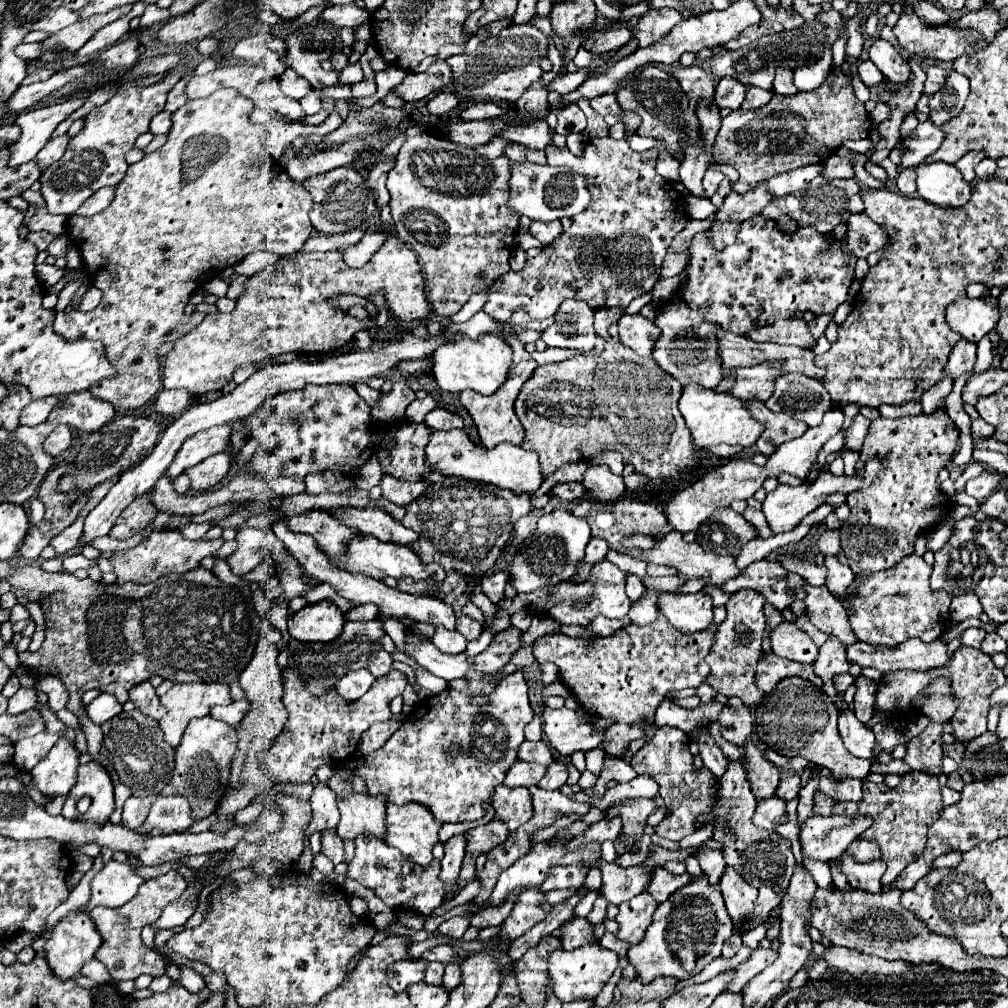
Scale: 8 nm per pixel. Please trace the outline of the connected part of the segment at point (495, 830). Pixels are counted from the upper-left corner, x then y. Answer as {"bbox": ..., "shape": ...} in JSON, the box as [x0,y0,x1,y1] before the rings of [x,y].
{"bbox":[460,819,508,885],"shape":[[[492,819],[488,821],[486,825],[482,827],[476,827],[476,829],[470,829],[468,831],[468,845],[466,845],[466,861],[462,865],[462,871],[460,871],[460,885],[466,885],[470,883],[472,879],[476,879],[476,873],[474,873],[474,863],[476,863],[476,857],[484,851],[490,851],[492,847],[496,847],[496,843],[502,843],[506,837],[508,837],[508,827],[504,821],[500,819]]]}

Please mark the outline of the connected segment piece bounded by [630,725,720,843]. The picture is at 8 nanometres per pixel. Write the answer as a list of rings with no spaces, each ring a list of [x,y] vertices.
[[[660,727],[656,731],[656,735],[652,737],[652,741],[648,741],[648,745],[644,745],[630,761],[632,769],[638,775],[650,775],[658,785],[660,785],[660,797],[666,801],[670,815],[664,817],[664,821],[660,821],[660,825],[654,827],[658,837],[666,837],[670,841],[680,841],[682,837],[690,835],[696,831],[696,817],[704,817],[706,823],[702,827],[714,825],[712,823],[712,811],[718,805],[720,799],[720,791],[716,789],[716,785],[712,785],[712,773],[708,773],[708,769],[696,769],[692,763],[692,753],[688,749],[688,735],[676,727]]]

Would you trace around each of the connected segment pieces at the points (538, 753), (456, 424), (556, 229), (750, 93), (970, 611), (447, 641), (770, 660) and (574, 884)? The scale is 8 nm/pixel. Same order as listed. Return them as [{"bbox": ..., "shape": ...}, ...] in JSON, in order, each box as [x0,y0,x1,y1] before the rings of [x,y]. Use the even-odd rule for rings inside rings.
[{"bbox":[518,741,554,765],"shape":[[[524,741],[524,743],[520,745],[518,759],[522,759],[522,761],[530,761],[530,763],[548,765],[548,763],[550,763],[554,757],[552,757],[552,751],[550,751],[550,747],[548,747],[544,741],[538,741],[538,743]]]},{"bbox":[424,409,462,431],"shape":[[[432,409],[426,417],[424,423],[430,429],[438,429],[438,431],[450,431],[450,429],[462,429],[462,419],[456,413],[450,413],[446,409]]]},{"bbox":[530,219,562,245],"shape":[[[556,219],[556,221],[550,221],[550,223],[540,223],[540,221],[534,221],[530,225],[530,233],[542,243],[542,245],[550,245],[560,233],[562,233],[562,223]]]},{"bbox":[742,85,772,109],"shape":[[[746,85],[746,99],[742,103],[742,109],[758,109],[760,105],[766,105],[768,99],[772,99],[772,91],[756,89],[754,85]]]},{"bbox":[950,593,982,621],"shape":[[[966,593],[964,597],[954,597],[950,607],[954,621],[964,621],[968,617],[978,617],[982,613],[982,605],[974,593]]]},{"bbox":[432,627,466,653],"shape":[[[438,627],[432,643],[442,651],[442,653],[462,653],[466,649],[466,639],[458,631],[448,631],[444,627]]]},{"bbox":[756,653,796,693],"shape":[[[764,653],[758,661],[758,673],[756,673],[756,685],[760,691],[770,693],[774,685],[786,677],[794,677],[796,661],[778,657],[774,653]]]},{"bbox":[540,863,588,891],"shape":[[[580,863],[568,865],[568,867],[556,867],[554,873],[546,877],[546,881],[540,885],[540,891],[552,891],[552,889],[578,889],[586,879],[588,869],[584,869]]]}]

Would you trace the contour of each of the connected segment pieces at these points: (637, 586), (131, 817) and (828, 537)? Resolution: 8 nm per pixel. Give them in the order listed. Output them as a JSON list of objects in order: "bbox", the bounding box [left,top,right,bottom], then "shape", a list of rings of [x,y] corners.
[{"bbox":[626,573,646,601],"shape":[[[626,573],[626,593],[628,593],[630,601],[640,599],[644,591],[646,591],[646,587],[644,587],[644,583],[640,581],[640,577],[634,575],[634,573]]]},{"bbox":[122,795,152,829],"shape":[[[130,795],[124,803],[124,813],[122,813],[122,823],[128,827],[128,829],[136,829],[144,823],[146,815],[148,815],[148,809],[150,809],[150,801],[152,799],[142,799],[142,797],[136,797],[136,795]]]},{"bbox":[818,529,840,555],"shape":[[[832,529],[824,531],[824,533],[818,537],[818,549],[820,549],[820,553],[824,553],[824,555],[828,555],[828,553],[838,555],[838,553],[840,553],[840,531],[838,531],[838,529],[836,529],[836,531],[832,531]]]}]

